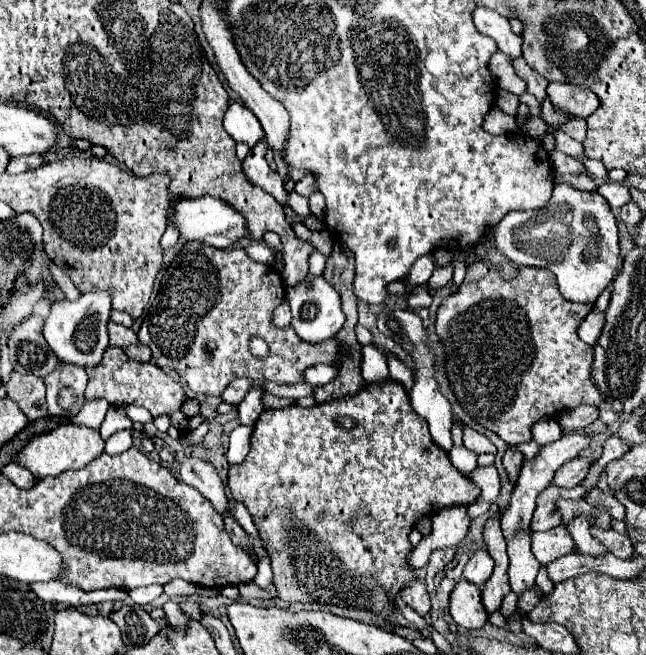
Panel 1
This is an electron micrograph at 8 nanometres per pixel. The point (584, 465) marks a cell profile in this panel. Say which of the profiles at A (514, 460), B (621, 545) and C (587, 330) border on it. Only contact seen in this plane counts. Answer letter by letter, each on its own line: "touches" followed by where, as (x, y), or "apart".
A: apart
B: apart
C: apart

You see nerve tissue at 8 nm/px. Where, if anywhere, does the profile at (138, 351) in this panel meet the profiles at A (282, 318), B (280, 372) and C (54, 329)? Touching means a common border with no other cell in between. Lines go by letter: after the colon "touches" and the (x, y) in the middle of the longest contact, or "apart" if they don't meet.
A: apart
B: touches (145, 345)
C: touches (108, 333)

